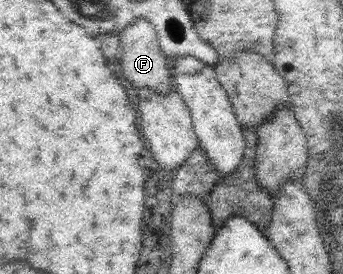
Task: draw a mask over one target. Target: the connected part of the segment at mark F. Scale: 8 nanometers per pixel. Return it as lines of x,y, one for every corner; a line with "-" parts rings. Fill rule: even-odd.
139,17
132,25
119,33
121,45
121,69
134,87
147,87
160,95
166,95
174,87
172,66
164,57
156,30
145,17

